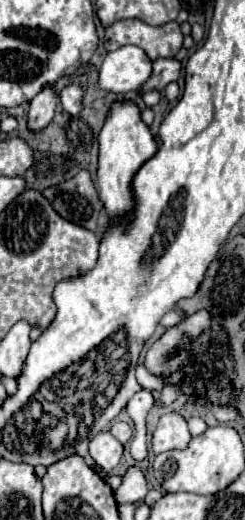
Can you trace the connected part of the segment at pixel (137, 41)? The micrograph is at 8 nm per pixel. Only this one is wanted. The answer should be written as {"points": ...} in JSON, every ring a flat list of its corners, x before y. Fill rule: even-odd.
{"points":[[123,19,107,27,105,49,115,51,123,45,141,47,151,61,159,57,175,57,183,45,183,33,177,21,153,27,141,19]]}

